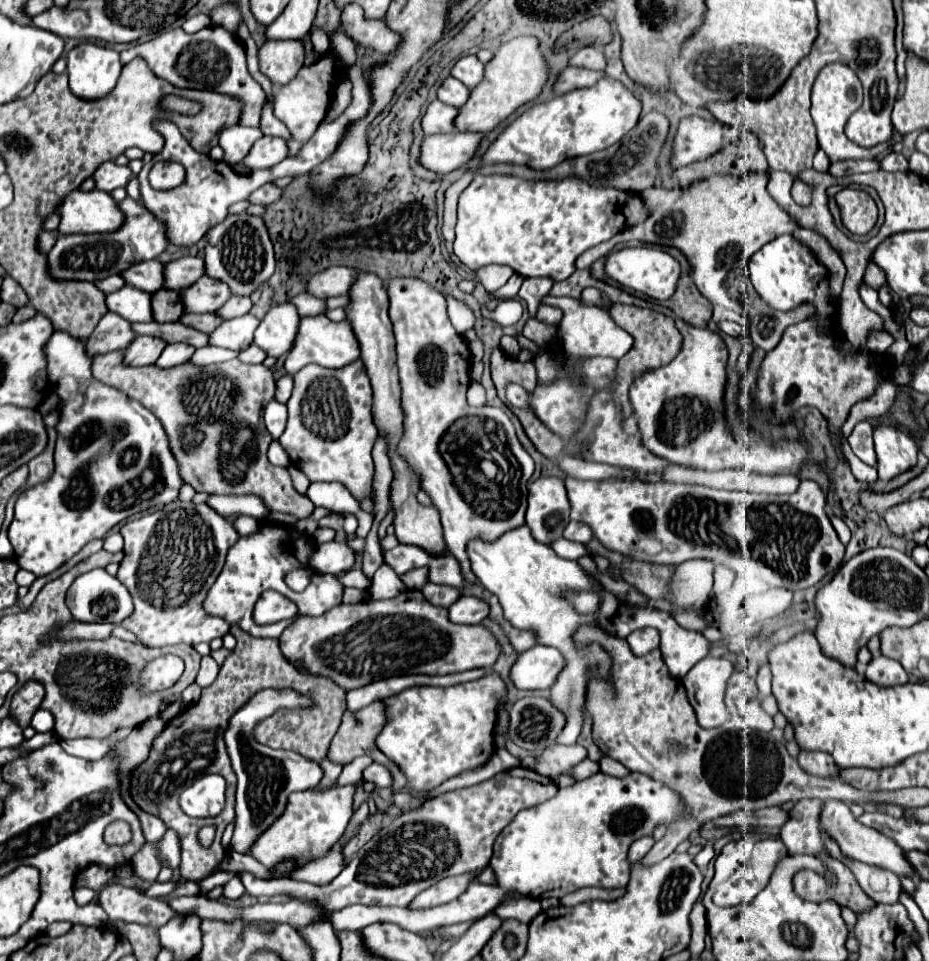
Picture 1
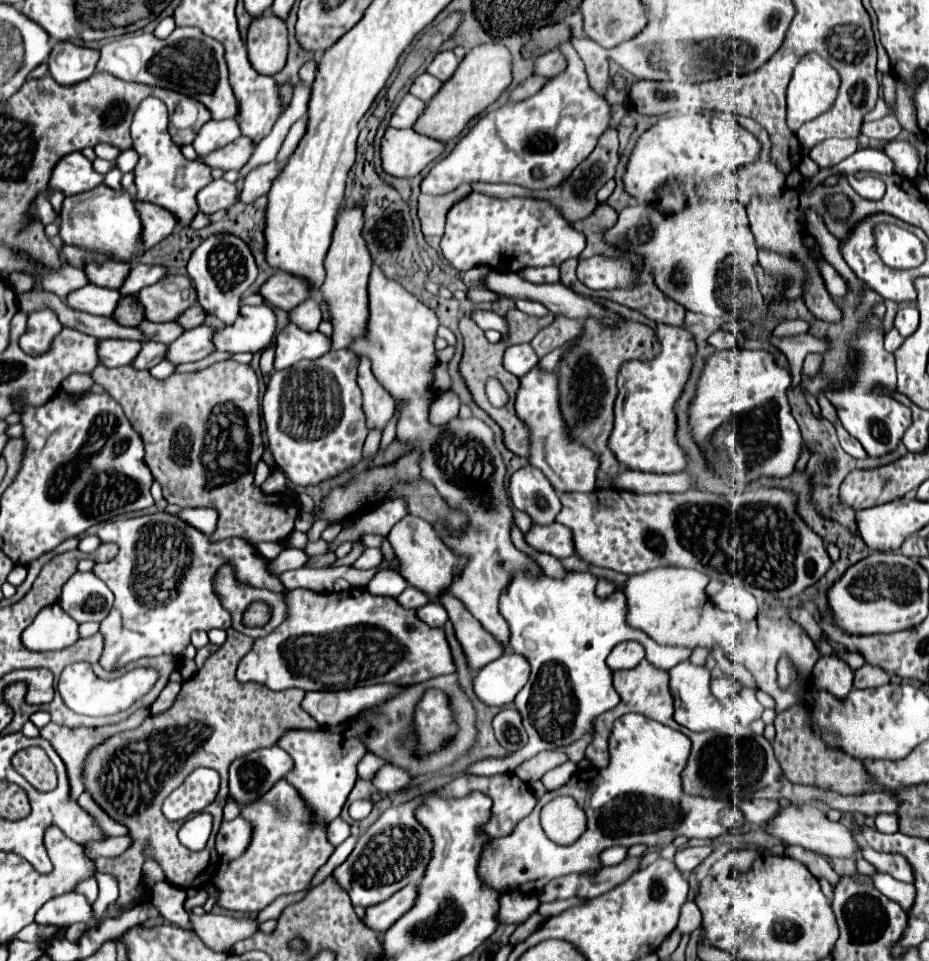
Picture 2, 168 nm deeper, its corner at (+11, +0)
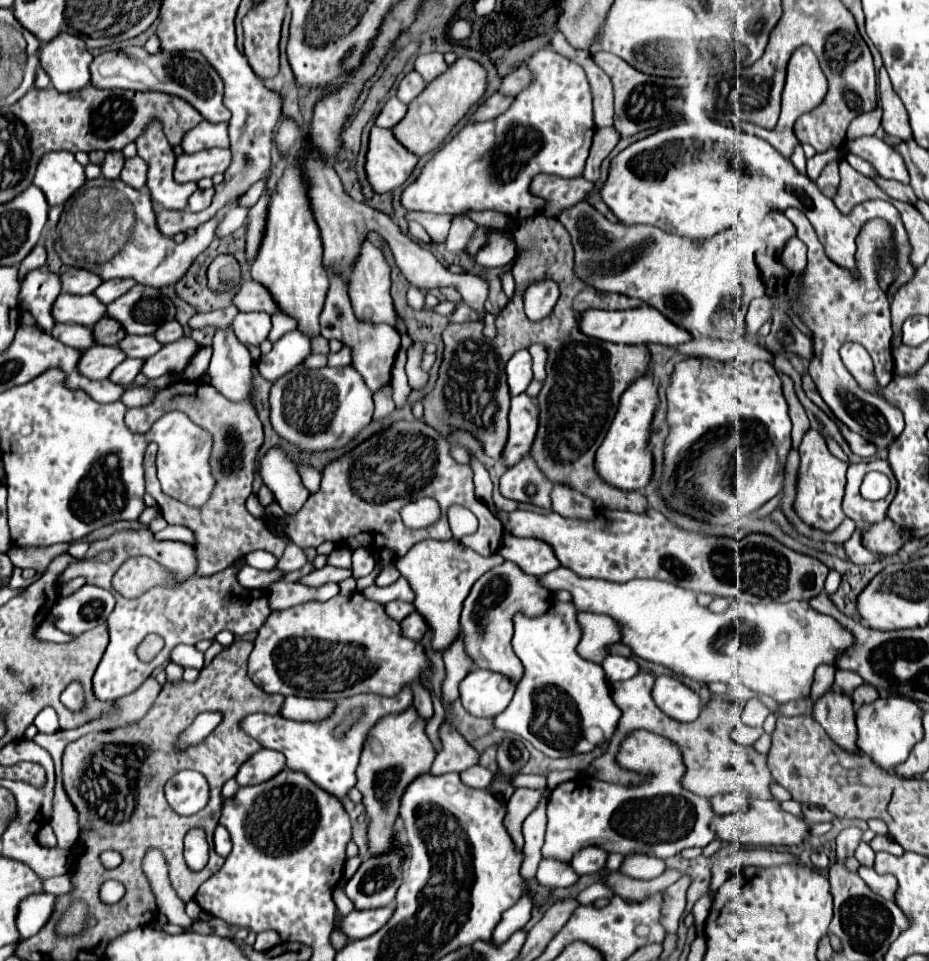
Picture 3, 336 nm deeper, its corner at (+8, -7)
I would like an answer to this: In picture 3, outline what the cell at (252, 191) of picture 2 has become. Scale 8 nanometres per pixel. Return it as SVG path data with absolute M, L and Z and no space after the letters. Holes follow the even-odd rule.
M233 207L231 211L227 211L225 217L221 219L221 223L217 225L215 237L225 237L225 235L237 231L239 227L243 227L245 219L247 219L247 213L249 213L249 209L243 209L243 207Z

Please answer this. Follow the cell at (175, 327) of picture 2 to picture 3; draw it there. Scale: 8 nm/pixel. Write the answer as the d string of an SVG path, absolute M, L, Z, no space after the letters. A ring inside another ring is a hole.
M127 335L125 339L119 341L117 345L127 357L135 357L135 359L147 359L153 353L157 353L161 349L161 343L157 343L151 335L147 337L139 337L139 335Z

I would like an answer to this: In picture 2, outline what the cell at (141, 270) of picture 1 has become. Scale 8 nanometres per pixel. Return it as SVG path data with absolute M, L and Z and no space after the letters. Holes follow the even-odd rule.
M102 260L98 264L88 264L84 272L92 284L118 290L118 286L122 286L130 274L130 264L122 264L120 260Z

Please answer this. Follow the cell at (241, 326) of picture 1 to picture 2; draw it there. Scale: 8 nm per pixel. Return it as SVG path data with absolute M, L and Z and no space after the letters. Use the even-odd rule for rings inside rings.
M198 326L192 330L186 330L178 340L168 344L168 360L174 364L182 362L196 362L214 352L214 334L218 330L214 326Z

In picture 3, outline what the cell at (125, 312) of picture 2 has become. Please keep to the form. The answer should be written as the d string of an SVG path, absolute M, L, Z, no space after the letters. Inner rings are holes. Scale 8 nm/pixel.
M101 317L97 325L93 325L93 339L97 339L97 345L117 345L125 337L125 331L115 319Z

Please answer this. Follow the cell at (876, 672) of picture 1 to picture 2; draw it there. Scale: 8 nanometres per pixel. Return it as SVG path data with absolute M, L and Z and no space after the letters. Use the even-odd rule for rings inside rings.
M864 664L854 672L854 688L878 688L888 682L890 682L890 676L882 672L882 668L878 666Z

